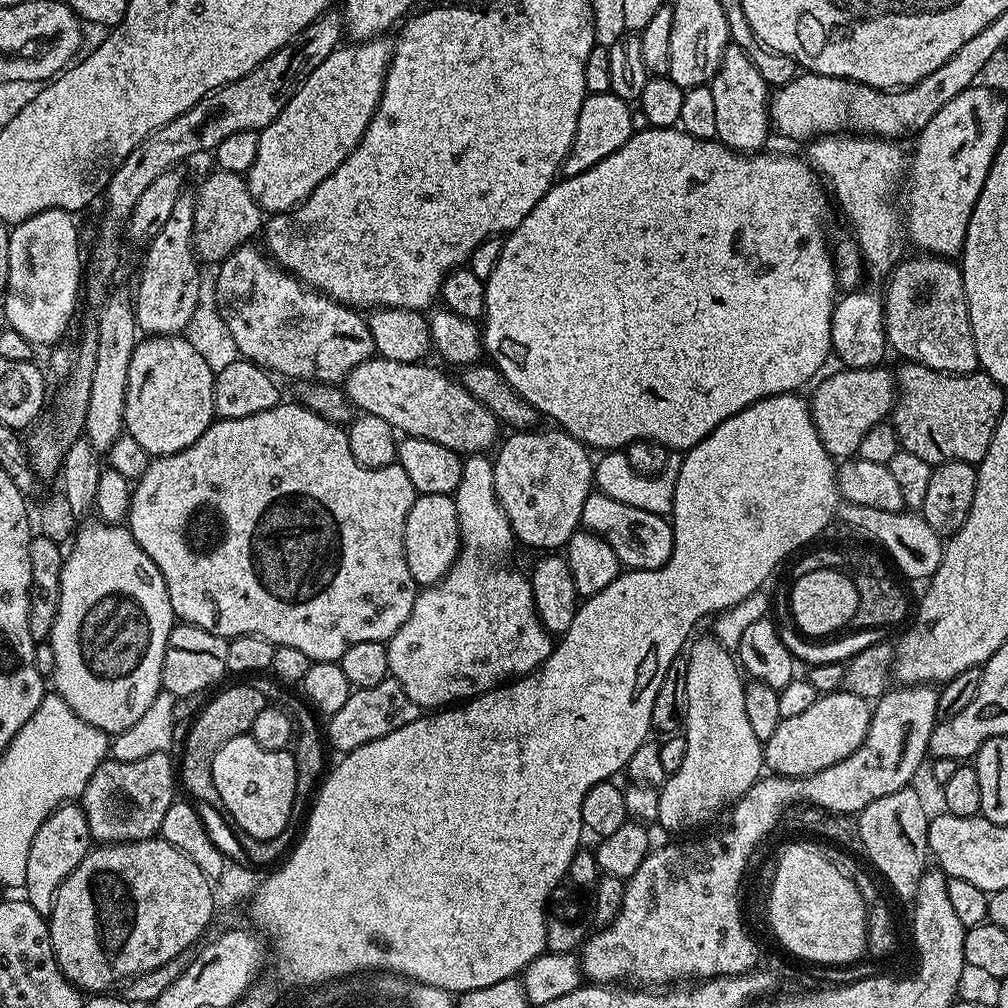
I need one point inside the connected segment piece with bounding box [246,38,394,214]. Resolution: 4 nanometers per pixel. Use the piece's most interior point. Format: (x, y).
(322, 124)

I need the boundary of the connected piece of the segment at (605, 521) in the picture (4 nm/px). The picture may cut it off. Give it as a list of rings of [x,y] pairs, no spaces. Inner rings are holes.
[[[593,490],[583,503],[581,525],[589,532],[597,532],[606,542],[610,542],[610,550],[618,554],[621,565],[625,569],[660,568],[672,556],[672,526],[665,517],[642,510],[638,506],[630,506],[628,502],[618,502],[613,496],[599,490]]]

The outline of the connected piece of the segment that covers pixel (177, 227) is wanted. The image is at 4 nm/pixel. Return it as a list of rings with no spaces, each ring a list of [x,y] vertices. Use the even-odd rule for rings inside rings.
[[[181,194],[174,202],[174,210],[170,218],[158,230],[158,234],[147,241],[144,261],[140,264],[140,273],[136,276],[134,287],[134,305],[136,308],[136,327],[141,333],[153,336],[171,336],[187,329],[194,310],[200,300],[200,272],[196,269],[198,257],[192,250],[192,227],[194,226],[194,200],[191,195]]]

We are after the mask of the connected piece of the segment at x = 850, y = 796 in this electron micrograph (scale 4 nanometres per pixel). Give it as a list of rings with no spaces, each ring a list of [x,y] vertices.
[[[931,683],[893,687],[875,701],[863,746],[854,750],[854,754],[842,758],[842,762],[834,762],[834,766],[826,766],[826,770],[818,770],[809,776],[761,775],[754,786],[746,790],[742,799],[731,805],[725,828],[701,840],[653,847],[642,866],[638,866],[638,870],[627,877],[622,906],[614,922],[603,925],[596,930],[600,932],[593,936],[591,933],[579,949],[583,975],[597,984],[635,982],[640,986],[668,986],[689,978],[739,976],[753,971],[757,967],[756,944],[740,913],[740,883],[744,880],[744,871],[748,868],[752,851],[775,830],[780,815],[791,804],[800,806],[807,802],[833,814],[858,814],[877,798],[886,798],[886,794],[894,794],[894,790],[909,787],[924,756],[929,755],[930,734],[938,723],[936,711],[939,697],[939,691]]]

